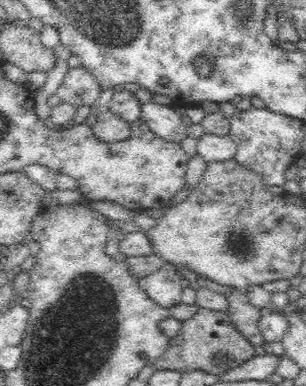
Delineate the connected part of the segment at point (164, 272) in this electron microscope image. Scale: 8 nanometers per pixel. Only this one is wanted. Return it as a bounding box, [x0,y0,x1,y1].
[139,263,182,308]

